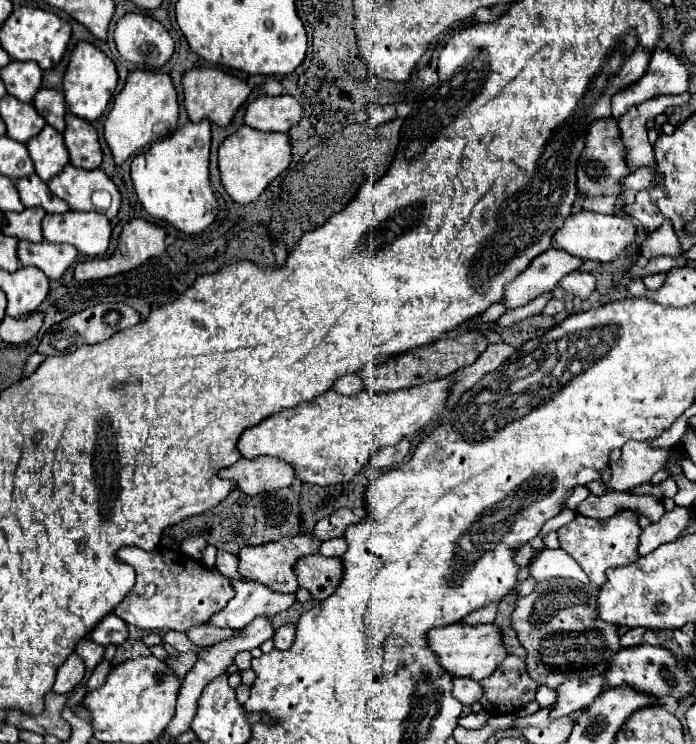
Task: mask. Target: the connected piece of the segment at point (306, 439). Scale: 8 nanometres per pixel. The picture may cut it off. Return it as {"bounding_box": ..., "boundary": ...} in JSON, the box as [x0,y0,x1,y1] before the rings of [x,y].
{"bounding_box":[237,380,451,486],"boundary":[[[435,380],[419,388],[405,388],[391,394],[359,392],[355,396],[339,396],[327,390],[313,402],[299,408],[283,410],[261,424],[247,428],[239,436],[237,452],[243,458],[273,456],[293,466],[295,478],[309,484],[331,486],[351,482],[351,478],[369,464],[369,456],[389,444],[397,444],[407,434],[421,432],[445,408],[451,394],[451,380]]]}

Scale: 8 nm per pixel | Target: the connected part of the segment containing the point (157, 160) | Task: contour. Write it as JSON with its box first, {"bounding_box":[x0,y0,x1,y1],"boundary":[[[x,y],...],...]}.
{"bounding_box":[131,120,217,234],"boundary":[[[209,120],[187,122],[171,136],[155,142],[147,152],[139,154],[131,162],[131,180],[143,208],[175,228],[197,234],[203,232],[217,216],[217,198],[209,182],[209,146],[211,124]]]}

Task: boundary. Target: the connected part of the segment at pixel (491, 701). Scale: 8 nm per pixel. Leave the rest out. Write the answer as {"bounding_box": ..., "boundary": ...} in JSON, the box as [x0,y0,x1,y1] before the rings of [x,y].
{"bounding_box":[479,658,539,716],"boundary":[[[509,658],[485,680],[483,698],[479,700],[483,710],[489,716],[505,716],[515,714],[525,704],[535,700],[535,688],[539,686],[525,672],[525,662],[519,658]]]}

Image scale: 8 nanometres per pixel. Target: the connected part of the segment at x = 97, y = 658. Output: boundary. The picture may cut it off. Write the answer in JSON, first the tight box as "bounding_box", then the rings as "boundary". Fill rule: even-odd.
{"bounding_box":[75,640,105,684],"boundary":[[[79,640],[79,644],[77,644],[75,650],[77,650],[77,654],[85,660],[86,674],[81,683],[86,684],[89,676],[91,676],[93,672],[93,668],[101,662],[105,648],[99,646],[99,644],[95,644],[95,642],[91,642],[91,640]]]}

